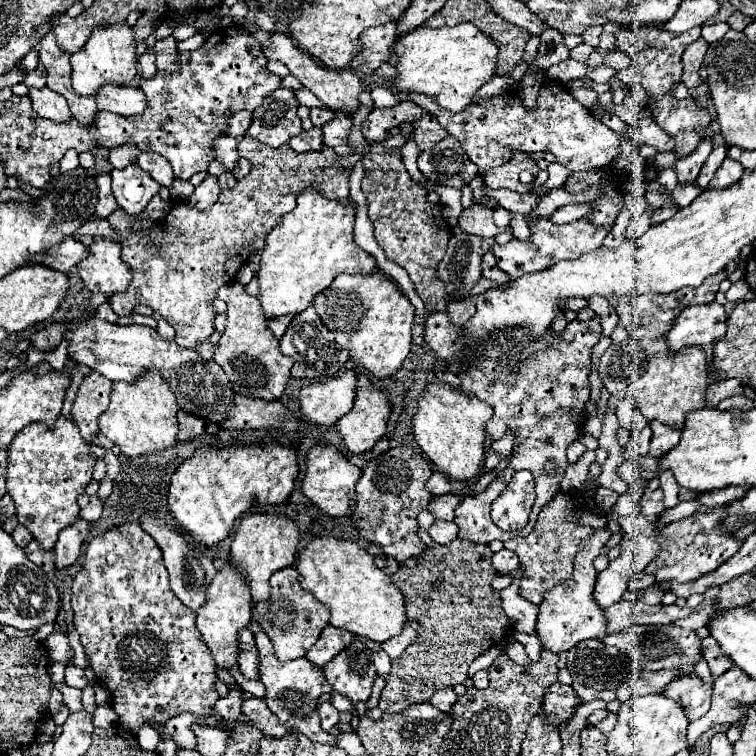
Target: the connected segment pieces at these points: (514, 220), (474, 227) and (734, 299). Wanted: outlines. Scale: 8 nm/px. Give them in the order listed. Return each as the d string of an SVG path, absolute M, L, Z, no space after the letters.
M511 215L511 229L517 239L529 239L529 225L525 215Z
M481 205L463 209L459 215L459 227L469 235L479 237L495 237L499 233L499 229L493 225L493 209Z
M741 279L741 281L733 283L731 289L727 291L727 301L731 301L731 303L741 303L747 293L749 293L749 287L747 287L747 283Z

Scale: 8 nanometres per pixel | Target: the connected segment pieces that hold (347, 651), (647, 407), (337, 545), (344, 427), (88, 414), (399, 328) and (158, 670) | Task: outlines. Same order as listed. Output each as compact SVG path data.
M353 641L329 663L325 663L323 675L333 689L343 693L351 703L367 701L377 675L371 649L367 649L361 641Z
M629 335L621 343L611 343L599 363L599 377L613 397L635 395L643 415L661 421L669 427L681 429L685 415L707 405L705 391L711 383L709 363L701 347L687 347L679 355L667 355L663 335L655 339L637 339Z
M313 537L305 549L297 555L295 569L299 573L301 585L313 593L323 605L331 611L331 625L337 629L345 629L353 635L383 643L395 635L399 635L405 627L405 597L399 595L397 587L391 583L389 575L383 573L375 565L375 557L371 557L365 549L359 549L355 541L335 539L335 537Z
M359 375L359 389L353 409L337 421L345 447L351 453L365 453L385 435L391 405L385 391L379 391L365 375Z
M93 371L81 383L71 409L71 417L77 423L85 441L91 441L91 437L99 431L97 417L107 409L109 393L111 393L111 381L97 371Z
M381 271L367 275L337 275L331 287L315 297L313 305L323 323L335 331L335 341L349 351L353 361L377 379L395 375L411 351L415 307L403 295L399 285Z
M121 523L119 527L111 529L111 531L105 531L103 535L97 535L89 545L87 545L87 553L85 553L85 563L83 563L83 569L79 571L79 575L75 577L73 581L73 587L71 587L71 607L73 607L73 623L75 623L75 629L79 631L81 635L81 645L89 657L89 663L91 663L91 669L95 671L99 683L103 683L109 691L111 691L111 697L113 697L113 709L115 713L119 715L119 721L121 721L121 727L131 731L131 733L137 733L137 729L141 725L145 725L147 719L153 719L153 721L167 721L179 713L195 713L199 717L207 717L215 705L215 701L219 699L217 691L215 691L215 679L217 679L217 673L215 673L215 663L211 663L211 651L207 651L207 645L203 643L203 639L199 639L199 629L195 625L195 613L193 611L187 611L187 607L183 607L183 603L179 603L179 599L175 599L175 593L171 591L169 587L169 575L167 575L167 569L163 565L163 557L161 557L161 551L157 547L157 543L139 527L139 523Z

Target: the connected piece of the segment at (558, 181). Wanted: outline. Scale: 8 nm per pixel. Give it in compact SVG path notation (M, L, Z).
M549 163L547 171L549 171L549 179L547 179L547 187L549 189L563 187L563 183L567 181L567 177L571 175L571 171L567 171L561 163Z

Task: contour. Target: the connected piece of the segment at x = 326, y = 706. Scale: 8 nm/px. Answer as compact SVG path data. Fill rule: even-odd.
M329 701L321 703L321 707L319 707L317 711L319 711L319 715L321 715L321 729L323 729L323 731L329 731L331 727L337 725L337 721L339 721L339 711L337 711Z

